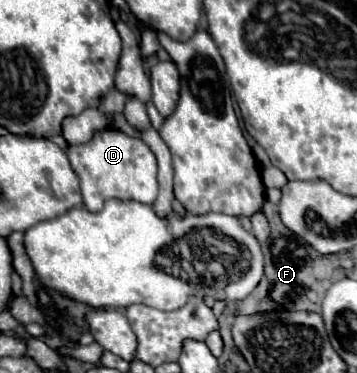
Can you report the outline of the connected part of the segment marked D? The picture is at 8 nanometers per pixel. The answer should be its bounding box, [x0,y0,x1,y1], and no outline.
[67,127,157,211]

